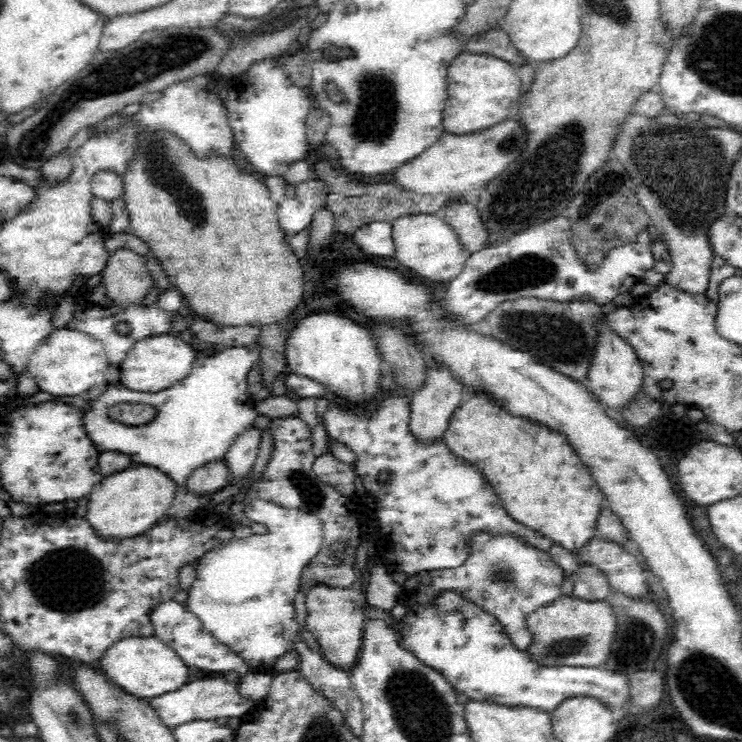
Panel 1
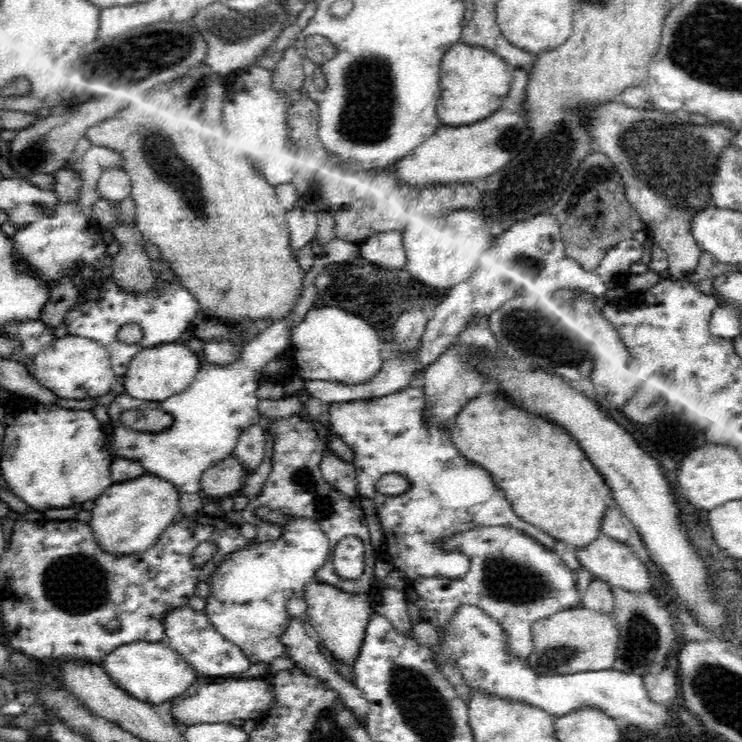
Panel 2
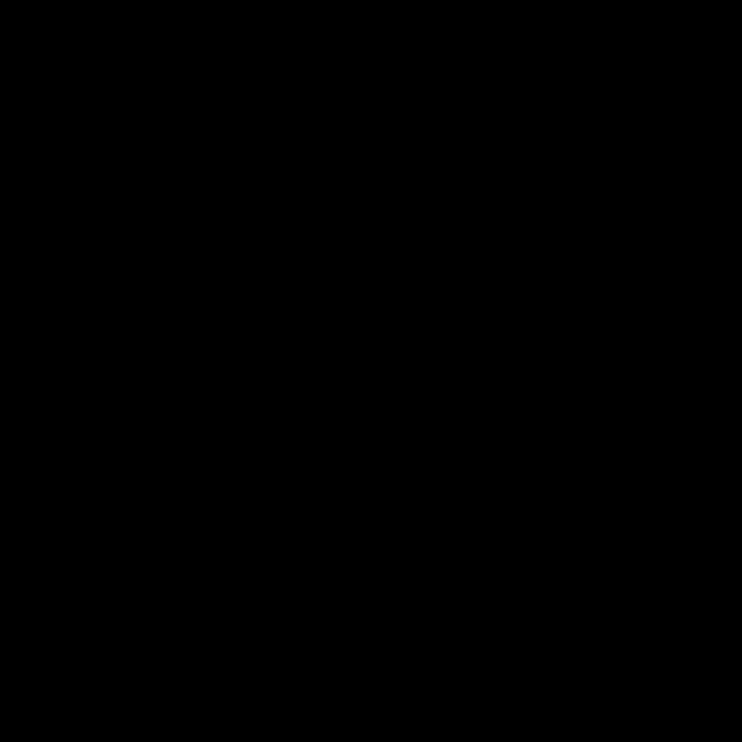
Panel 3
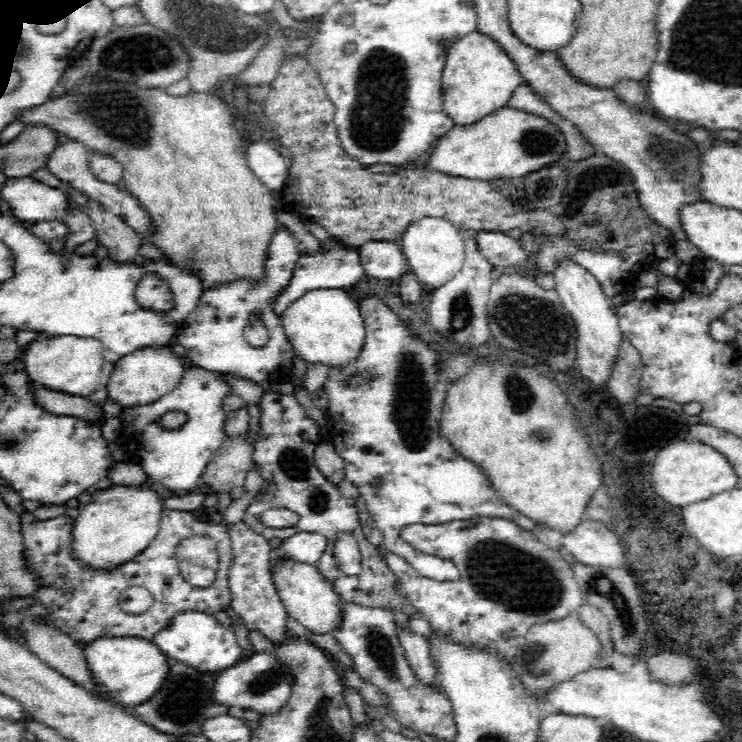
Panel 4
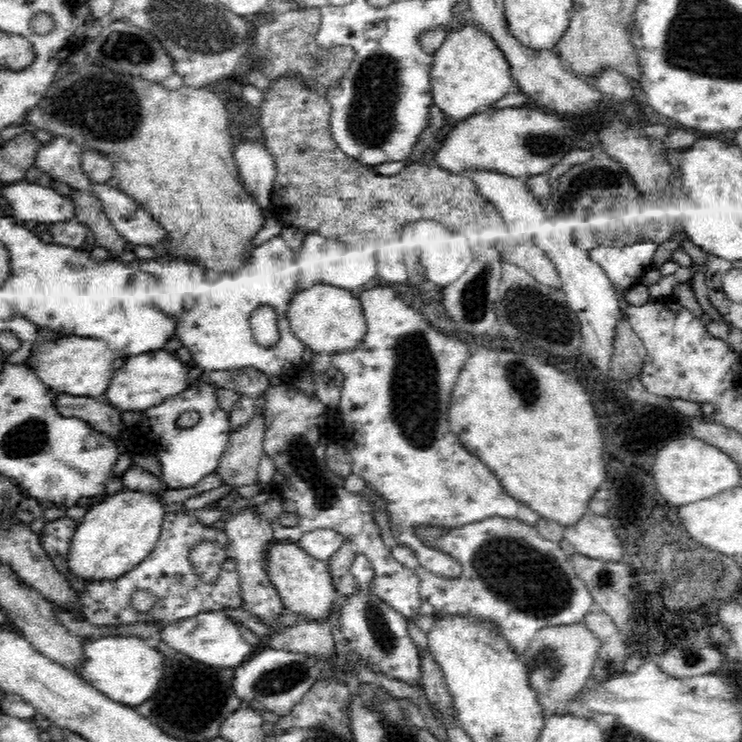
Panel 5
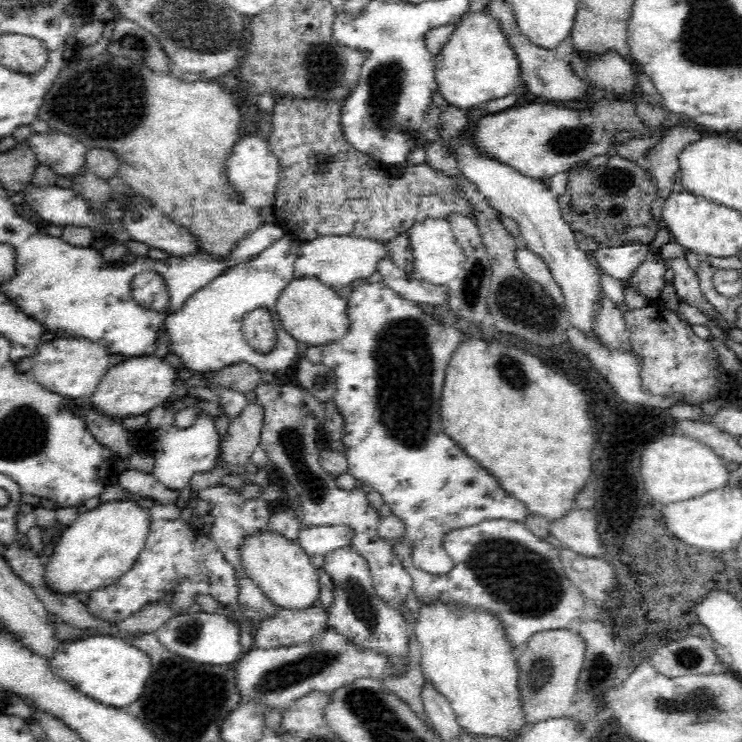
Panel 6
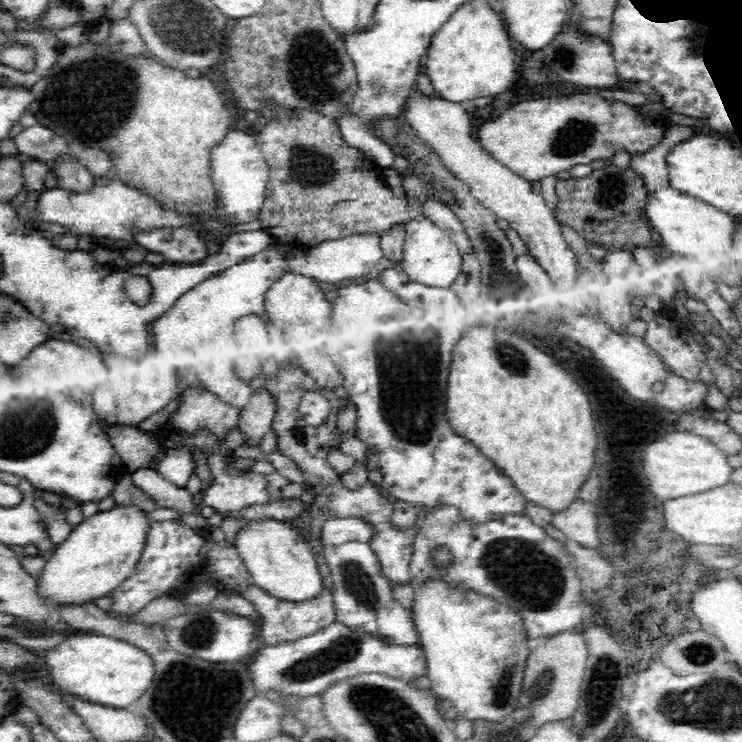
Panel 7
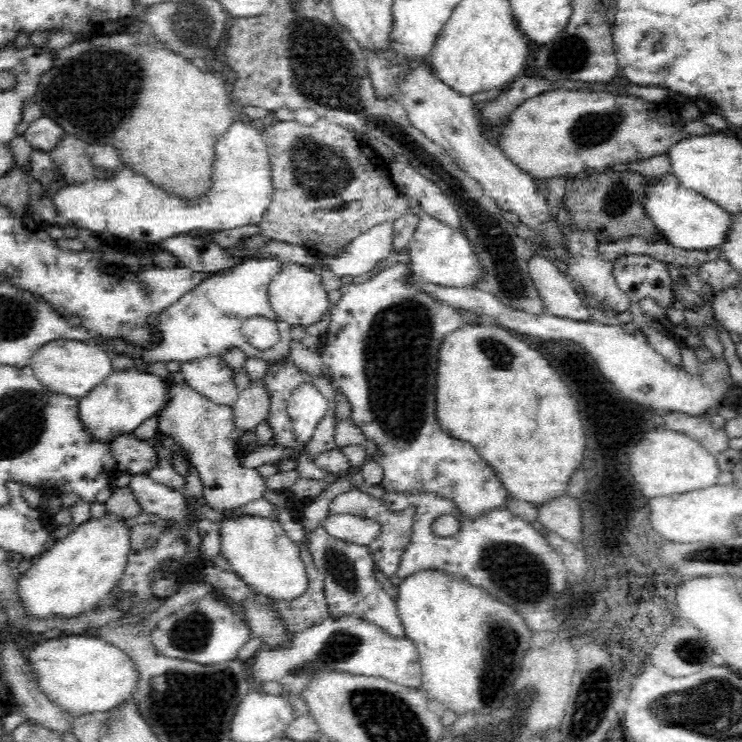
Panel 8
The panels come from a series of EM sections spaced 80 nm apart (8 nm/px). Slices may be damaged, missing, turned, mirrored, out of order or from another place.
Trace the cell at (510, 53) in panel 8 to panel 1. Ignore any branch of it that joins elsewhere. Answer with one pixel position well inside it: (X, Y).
(482, 89)

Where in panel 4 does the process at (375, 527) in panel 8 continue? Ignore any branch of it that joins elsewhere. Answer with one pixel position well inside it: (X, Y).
(305, 547)

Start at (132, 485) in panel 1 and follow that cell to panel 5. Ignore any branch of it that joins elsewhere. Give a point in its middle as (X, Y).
(121, 530)

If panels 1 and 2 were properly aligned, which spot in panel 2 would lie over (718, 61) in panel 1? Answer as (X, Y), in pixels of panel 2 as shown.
(710, 57)

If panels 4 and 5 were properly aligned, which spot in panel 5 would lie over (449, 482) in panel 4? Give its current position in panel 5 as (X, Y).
(457, 481)

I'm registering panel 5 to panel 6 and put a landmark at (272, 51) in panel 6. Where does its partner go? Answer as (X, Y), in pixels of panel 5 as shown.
(264, 52)

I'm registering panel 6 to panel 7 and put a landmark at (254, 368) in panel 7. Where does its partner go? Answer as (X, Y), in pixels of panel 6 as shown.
(247, 373)

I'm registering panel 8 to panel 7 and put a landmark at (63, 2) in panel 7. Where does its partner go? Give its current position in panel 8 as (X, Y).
(71, 0)

